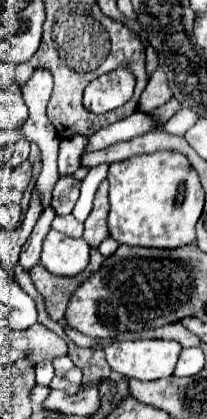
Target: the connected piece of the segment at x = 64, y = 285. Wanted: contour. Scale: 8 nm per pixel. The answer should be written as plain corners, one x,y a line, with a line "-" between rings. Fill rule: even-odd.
91,250
91,262
89,266
79,274
79,276
73,276
73,278
63,278
63,276
55,276
51,272
47,272
41,264
33,266
31,268
31,280
35,282
35,286
39,288
41,296
45,298
45,304
47,304
47,312
53,320
63,320
63,314
65,314
65,308
67,308
67,302
69,298
73,296
73,292
89,278
93,276
101,262
105,258
99,254
99,250

